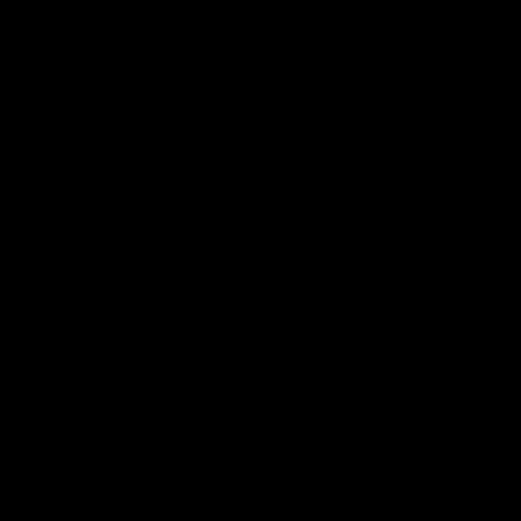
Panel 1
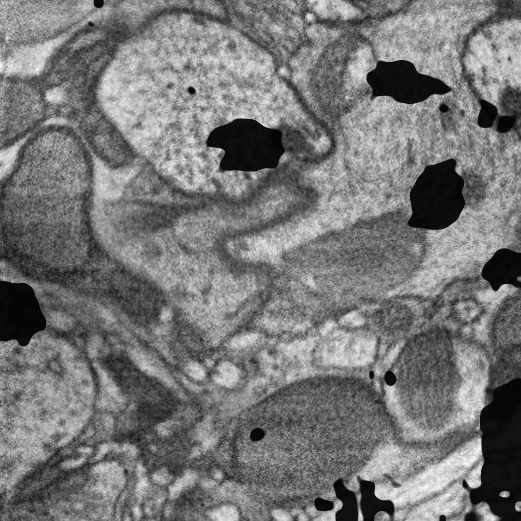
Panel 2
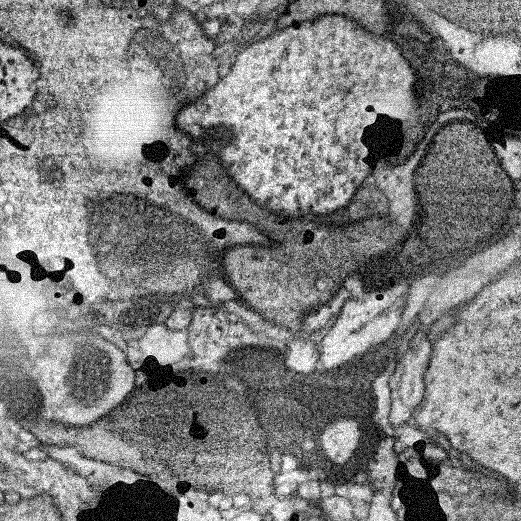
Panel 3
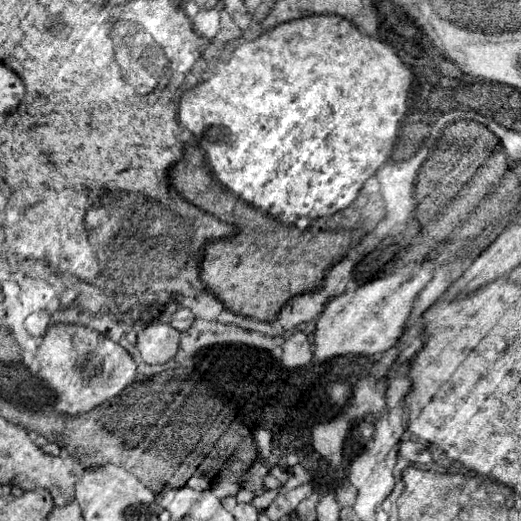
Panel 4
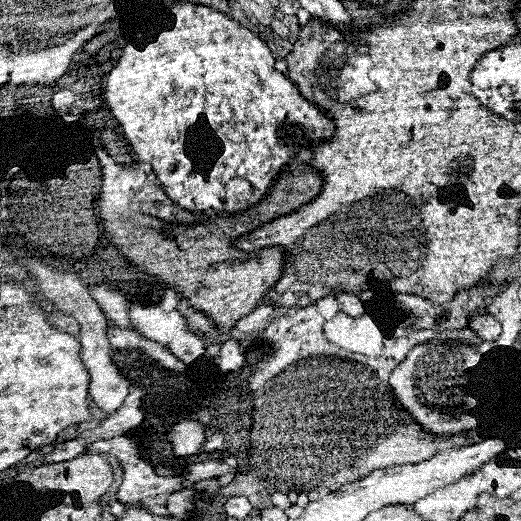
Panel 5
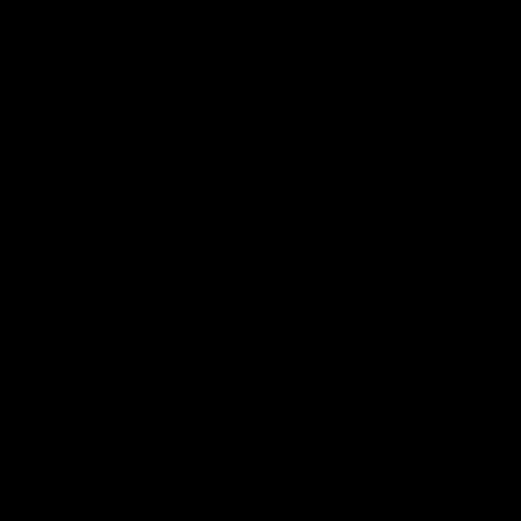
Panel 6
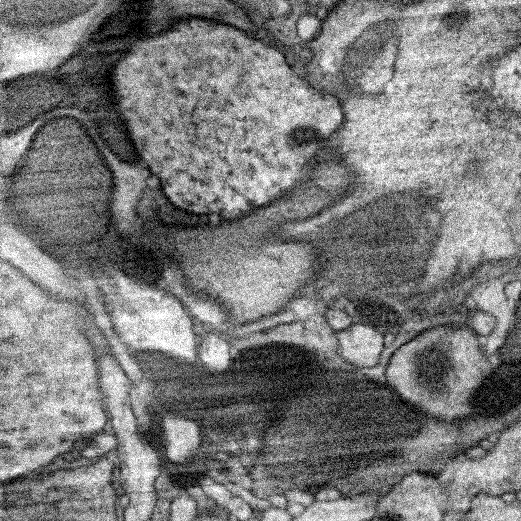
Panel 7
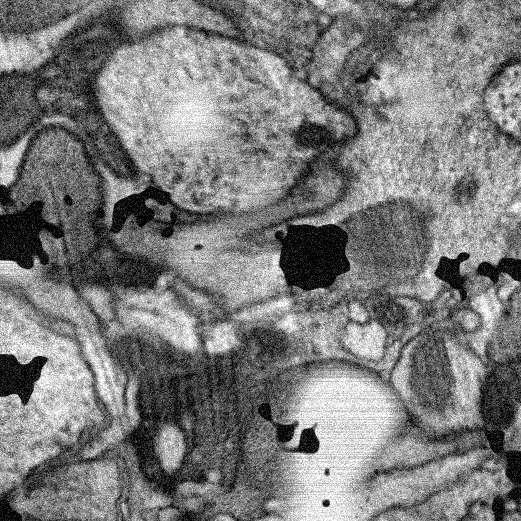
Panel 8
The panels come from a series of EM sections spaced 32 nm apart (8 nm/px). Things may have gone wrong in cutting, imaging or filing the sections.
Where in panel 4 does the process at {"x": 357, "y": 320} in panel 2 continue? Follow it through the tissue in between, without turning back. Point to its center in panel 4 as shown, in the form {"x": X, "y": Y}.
{"x": 182, "y": 320}

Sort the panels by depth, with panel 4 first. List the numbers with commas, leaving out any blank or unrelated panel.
4, 7, 3, 8, 5, 2

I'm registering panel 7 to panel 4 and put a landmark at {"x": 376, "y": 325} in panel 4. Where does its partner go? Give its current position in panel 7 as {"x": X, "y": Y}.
{"x": 135, "y": 323}

